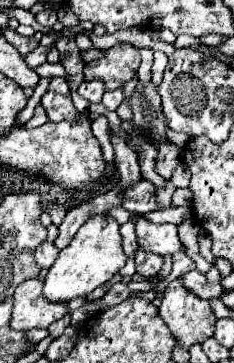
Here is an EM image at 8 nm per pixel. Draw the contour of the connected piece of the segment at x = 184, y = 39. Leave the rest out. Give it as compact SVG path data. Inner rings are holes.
M180 35L177 36L174 46L178 48L192 48L195 50L200 50L200 47L208 47L201 43L198 37L193 37L190 35Z

